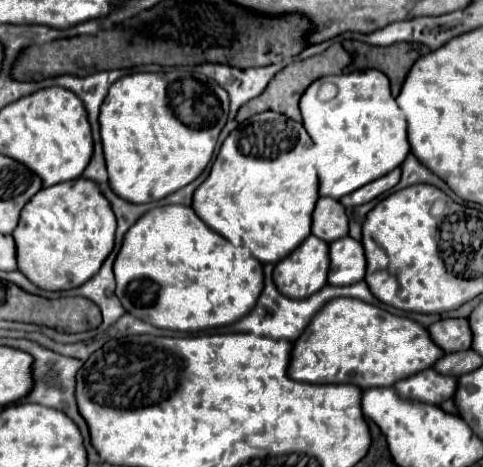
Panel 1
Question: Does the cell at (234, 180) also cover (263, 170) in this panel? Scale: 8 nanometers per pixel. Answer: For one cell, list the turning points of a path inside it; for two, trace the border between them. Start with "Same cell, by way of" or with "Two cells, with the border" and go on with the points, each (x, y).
Same cell, by way of (230, 182), (232, 189), (239, 185)

